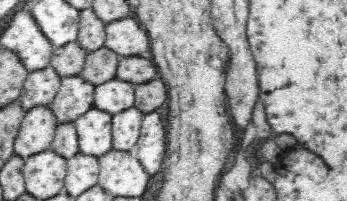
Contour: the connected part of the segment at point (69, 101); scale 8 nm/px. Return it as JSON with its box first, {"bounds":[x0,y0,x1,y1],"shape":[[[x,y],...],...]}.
{"bounds":[50,75,94,125],"shape":[[[80,75],[62,78],[56,97],[50,103],[51,114],[57,125],[73,123],[93,107],[94,86],[84,82]]]}

